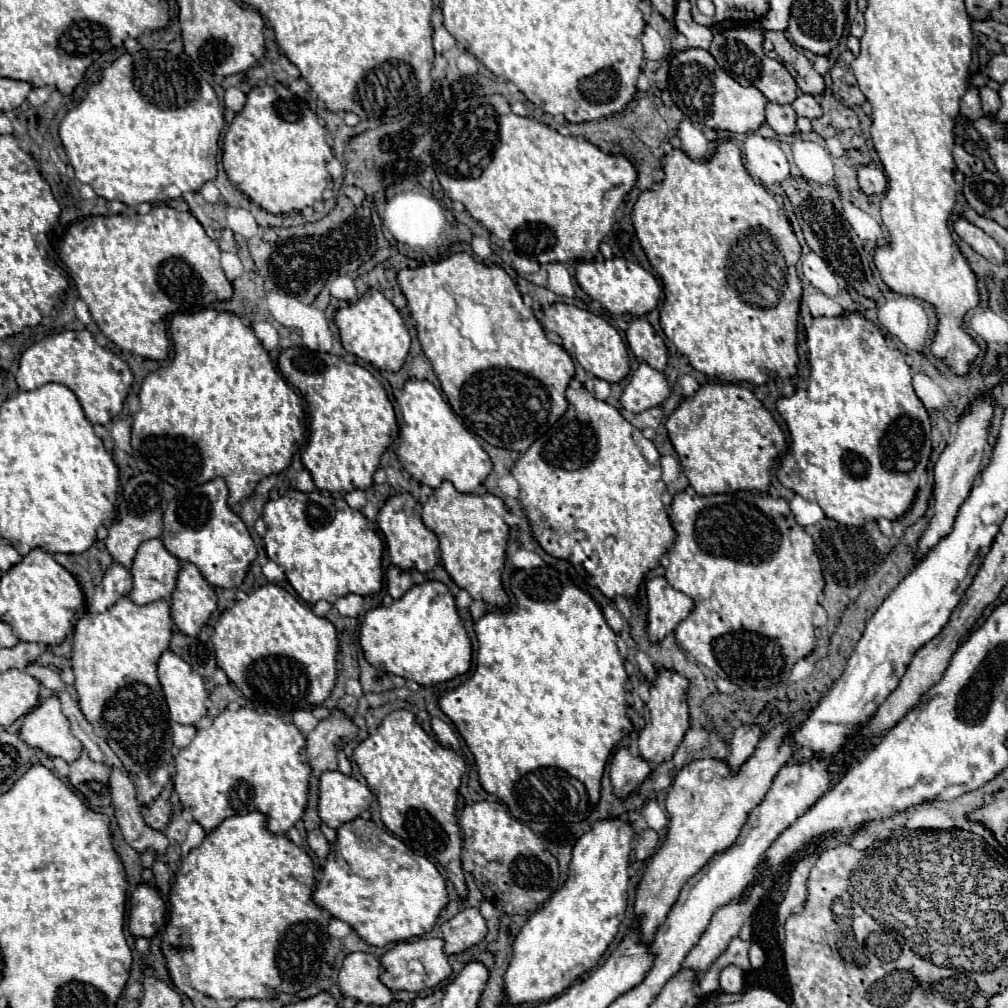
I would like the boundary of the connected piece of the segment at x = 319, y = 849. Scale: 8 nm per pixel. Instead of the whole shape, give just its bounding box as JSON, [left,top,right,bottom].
[308,829,330,859]

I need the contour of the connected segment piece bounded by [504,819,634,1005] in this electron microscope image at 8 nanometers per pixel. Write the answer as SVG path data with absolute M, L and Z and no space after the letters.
M604 819L604 821L598 821L588 833L584 833L578 841L578 845L574 845L572 849L572 861L570 861L570 873L568 873L568 879L566 883L550 897L550 901L546 901L546 905L542 905L540 909L536 909L530 919L524 923L524 927L520 929L520 933L516 935L514 939L514 945L512 945L512 959L510 959L510 965L504 973L504 995L506 995L506 1003L508 1005L522 1005L522 1003L544 1003L544 1001L550 1001L552 997L558 997L562 995L578 977L582 977L584 973L590 973L598 961L602 959L604 951L608 949L608 945L614 941L616 933L618 933L618 927L624 919L624 911L626 911L626 891L628 891L628 861L630 861L630 853L632 853L632 841L634 841L634 831L630 827L630 823L624 823L620 819Z

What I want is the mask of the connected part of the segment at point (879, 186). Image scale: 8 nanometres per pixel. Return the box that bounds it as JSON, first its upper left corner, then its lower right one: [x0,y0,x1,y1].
[858,165,886,195]

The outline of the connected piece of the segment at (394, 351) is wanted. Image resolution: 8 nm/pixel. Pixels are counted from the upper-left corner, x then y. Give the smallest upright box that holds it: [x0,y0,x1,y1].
[334,289,410,371]

